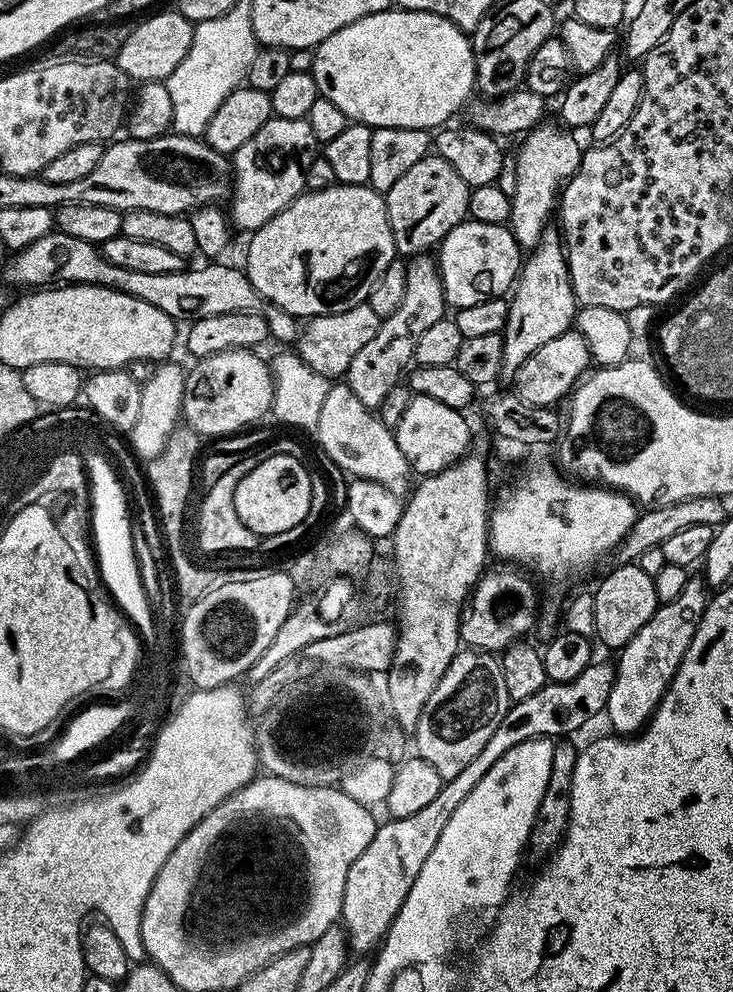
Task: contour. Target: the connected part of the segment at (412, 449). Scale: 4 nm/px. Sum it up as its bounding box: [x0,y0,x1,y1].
[394,395,470,477]

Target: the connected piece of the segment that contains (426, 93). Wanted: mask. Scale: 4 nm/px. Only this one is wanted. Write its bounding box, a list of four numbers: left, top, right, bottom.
[310,10,476,130]

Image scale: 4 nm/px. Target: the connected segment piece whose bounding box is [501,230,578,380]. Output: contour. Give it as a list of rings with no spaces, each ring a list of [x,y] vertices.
[[[545,231],[536,247],[531,249],[521,265],[521,275],[512,295],[509,299],[507,324],[502,333],[501,377],[508,380],[515,379],[530,354],[569,331],[577,315],[578,305],[569,281],[567,255],[557,231]]]

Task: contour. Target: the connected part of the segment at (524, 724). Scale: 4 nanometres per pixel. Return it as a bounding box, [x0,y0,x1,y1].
[342,660,614,954]

